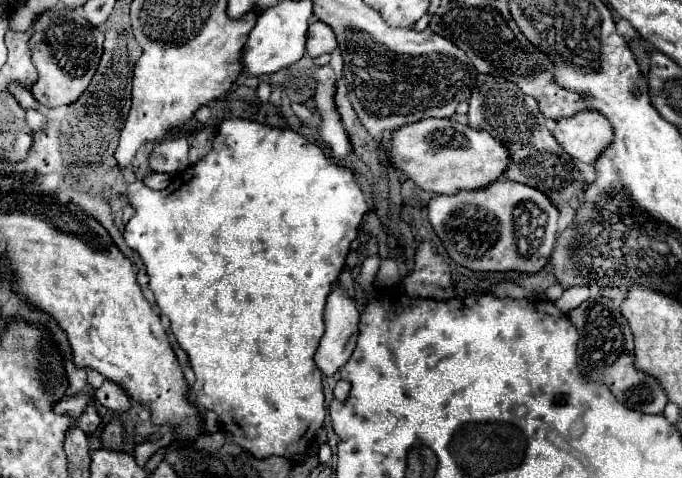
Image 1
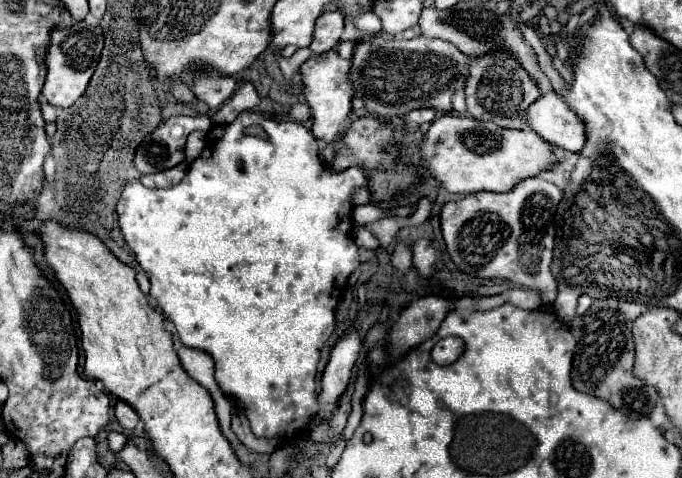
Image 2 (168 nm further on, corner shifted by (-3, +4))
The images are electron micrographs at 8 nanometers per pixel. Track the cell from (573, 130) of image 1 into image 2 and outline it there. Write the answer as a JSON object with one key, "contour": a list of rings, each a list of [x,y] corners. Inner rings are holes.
{"contour":[[[549,91],[531,105],[527,121],[535,133],[545,141],[559,145],[567,151],[581,153],[587,143],[587,129],[583,119],[555,93]]]}

